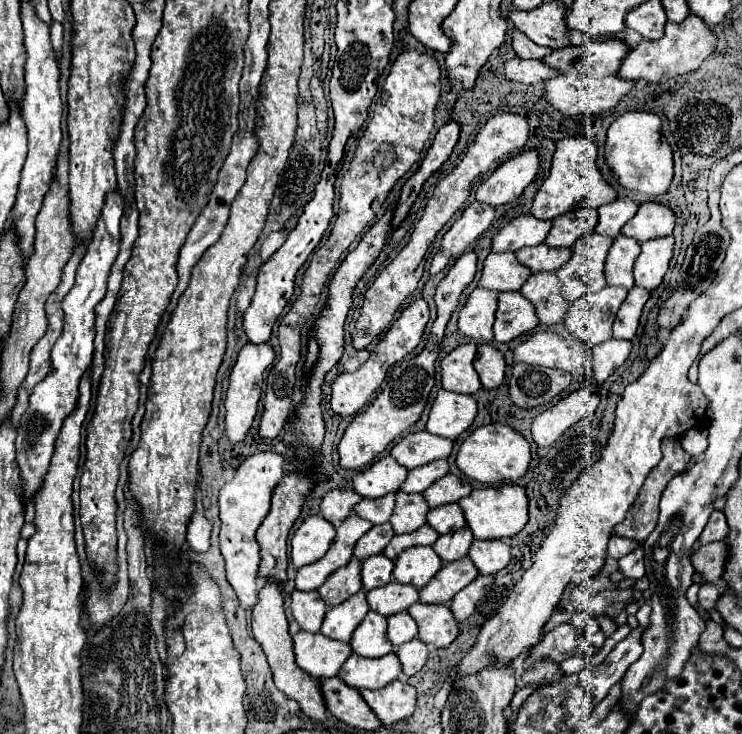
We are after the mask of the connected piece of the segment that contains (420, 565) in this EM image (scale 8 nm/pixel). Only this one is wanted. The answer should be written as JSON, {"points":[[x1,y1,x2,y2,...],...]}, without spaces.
{"points":[[411,547,395,559,393,579,397,583,415,585,417,589,421,589,425,583,431,581,441,565,443,561,433,551,433,547]]}

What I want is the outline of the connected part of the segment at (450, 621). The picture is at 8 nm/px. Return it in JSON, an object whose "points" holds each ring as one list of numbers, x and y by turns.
{"points":[[413,603,409,607,411,617,419,625,419,639,427,645,447,647,457,637,457,621,447,605,441,603]]}

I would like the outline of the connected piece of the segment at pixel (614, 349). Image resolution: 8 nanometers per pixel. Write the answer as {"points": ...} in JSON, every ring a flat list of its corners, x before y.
{"points":[[609,339,607,343,595,347,591,355,595,379,603,383,615,369,619,369,625,363,629,351,631,351,631,341,625,339]]}

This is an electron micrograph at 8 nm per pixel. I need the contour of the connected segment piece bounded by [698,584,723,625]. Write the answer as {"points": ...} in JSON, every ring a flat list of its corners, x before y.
{"points":[[704,584,701,585,698,591,698,601,701,607,708,610,709,615,716,623,723,623,721,615,717,615,717,610,714,608,719,592,716,585]]}

